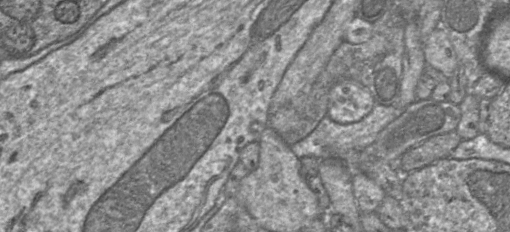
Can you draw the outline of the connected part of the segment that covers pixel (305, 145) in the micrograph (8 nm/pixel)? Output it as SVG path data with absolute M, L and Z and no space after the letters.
M375 103L372 111L362 120L354 123L340 124L333 121L327 114L317 127L304 139L290 146L293 153L299 158L306 156L316 157L319 160L334 157L350 149L364 150L372 145L379 133L393 120L403 113L404 109L393 105Z

